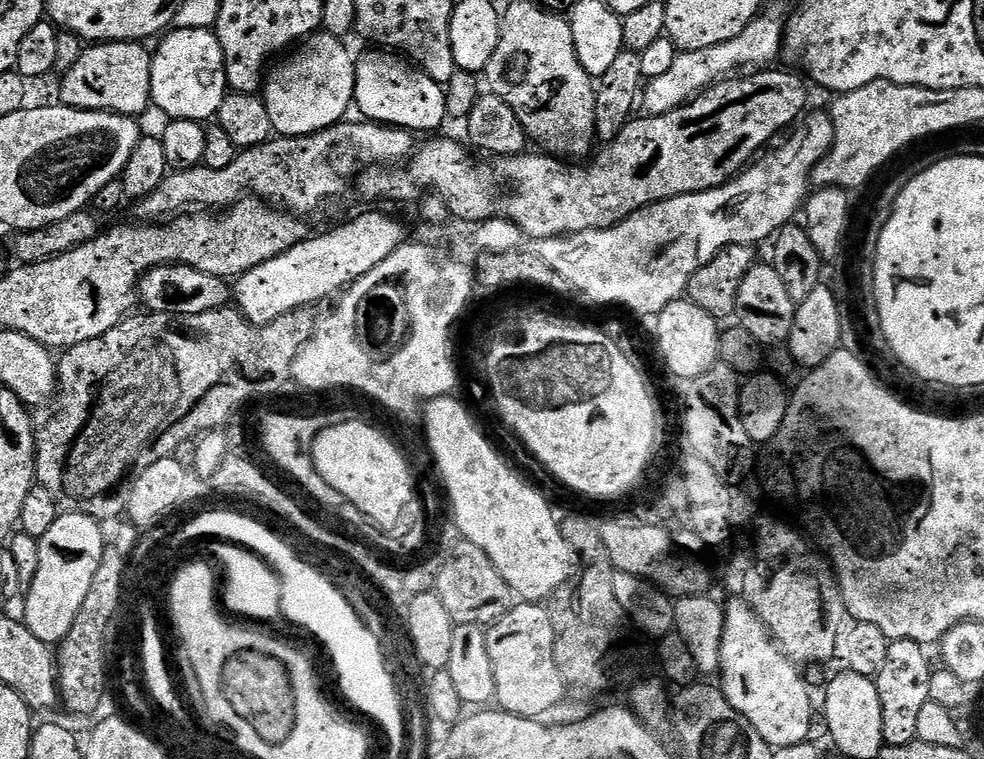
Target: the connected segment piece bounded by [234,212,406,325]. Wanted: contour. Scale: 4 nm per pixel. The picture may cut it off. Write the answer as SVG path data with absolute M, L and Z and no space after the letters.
M364 212L321 236L305 238L300 244L294 245L290 250L254 266L249 272L239 277L234 284L234 304L251 324L269 324L274 318L282 318L291 312L307 309L308 304L316 304L327 296L335 297L343 293L345 289L361 280L374 266L386 262L394 250L398 250L406 243L404 228L392 216L383 216L380 212Z

